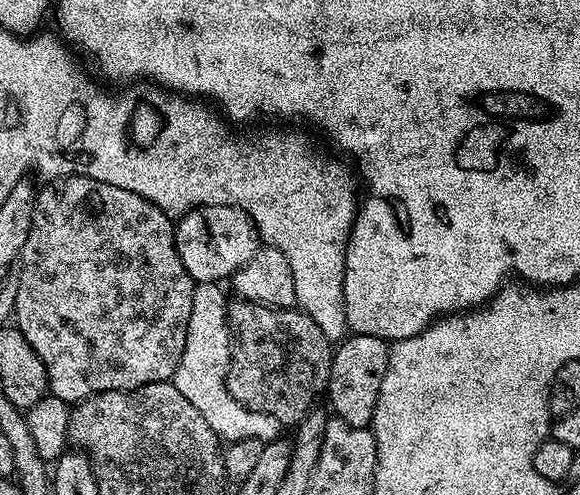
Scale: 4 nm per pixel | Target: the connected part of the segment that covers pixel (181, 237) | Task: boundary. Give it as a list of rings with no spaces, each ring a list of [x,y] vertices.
[[[205,204],[192,207],[182,213],[175,224],[175,245],[177,254],[189,270],[192,280],[208,286],[214,280],[226,281],[254,258],[261,247],[250,216],[231,204]]]

